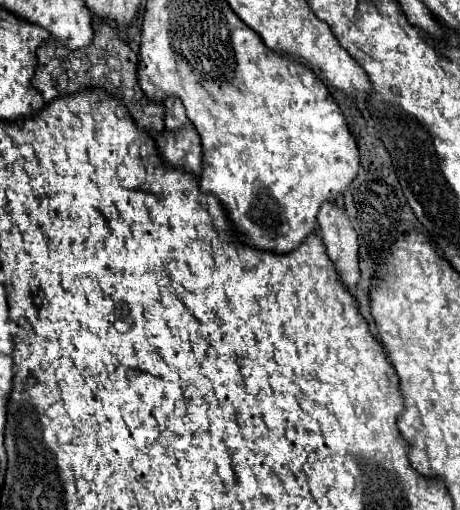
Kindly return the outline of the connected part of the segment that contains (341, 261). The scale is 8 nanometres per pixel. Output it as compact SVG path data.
M323 204L317 216L319 234L333 260L339 278L349 292L355 292L359 282L359 260L357 260L357 234L345 214L337 204Z

